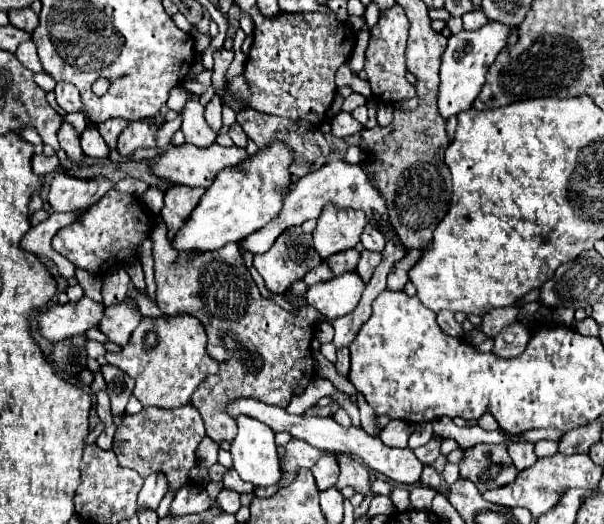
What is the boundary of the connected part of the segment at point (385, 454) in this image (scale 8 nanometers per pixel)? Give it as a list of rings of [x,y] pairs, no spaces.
[[[240,399],[240,401],[232,401],[228,405],[228,413],[232,417],[238,415],[248,415],[248,417],[256,417],[258,421],[266,423],[270,429],[274,431],[288,431],[290,435],[310,443],[316,449],[324,449],[324,451],[336,451],[336,453],[348,453],[348,455],[356,455],[360,457],[372,471],[382,473],[384,477],[396,481],[396,483],[404,483],[404,485],[414,485],[420,481],[420,473],[422,473],[422,463],[416,461],[416,455],[412,449],[392,449],[386,447],[378,437],[372,437],[368,433],[364,433],[362,429],[356,427],[342,427],[338,425],[332,417],[302,417],[302,415],[290,415],[286,413],[282,407],[276,405],[264,405],[260,401],[254,399]]]

